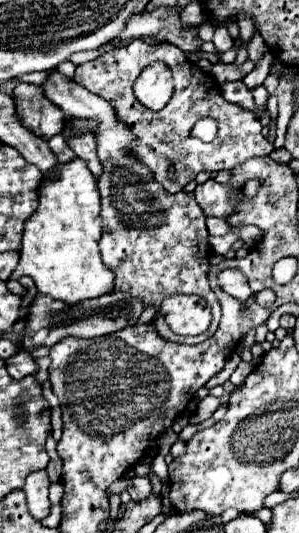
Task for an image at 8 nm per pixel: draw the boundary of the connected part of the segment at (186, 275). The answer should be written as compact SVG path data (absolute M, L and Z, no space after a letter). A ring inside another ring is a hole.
M53 72L47 82L43 82L45 96L53 104L57 104L67 118L77 120L93 120L97 122L95 138L97 138L97 156L103 166L103 174L97 178L97 188L101 194L101 218L103 218L103 236L101 236L101 256L103 264L115 274L115 292L129 292L137 296L145 308L155 308L153 326L155 332L169 340L181 344L199 344L213 336L219 326L221 308L219 300L209 288L209 258L213 248L209 244L209 232L205 226L205 214L195 202L193 194L169 194L153 180L153 174L137 156L129 152L129 144L133 144L135 136L131 128L117 120L113 106L91 92L87 92L77 82L65 78L61 72ZM177 294L197 294L201 296L213 310L211 326L199 336L175 336L165 322L161 310L161 302L169 296Z

